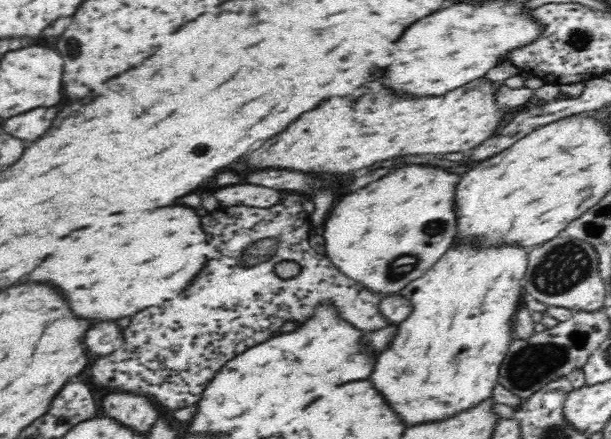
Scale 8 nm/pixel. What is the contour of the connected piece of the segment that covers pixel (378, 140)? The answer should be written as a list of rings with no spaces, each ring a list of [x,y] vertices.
[[[479,78],[443,96],[411,98],[373,82],[373,86],[361,86],[345,98],[325,100],[315,110],[301,114],[283,134],[267,138],[259,150],[245,156],[245,164],[239,160],[233,168],[241,172],[245,168],[273,166],[345,174],[395,156],[465,152],[483,144],[514,115],[513,107],[501,105],[495,98],[501,86],[489,78]]]

